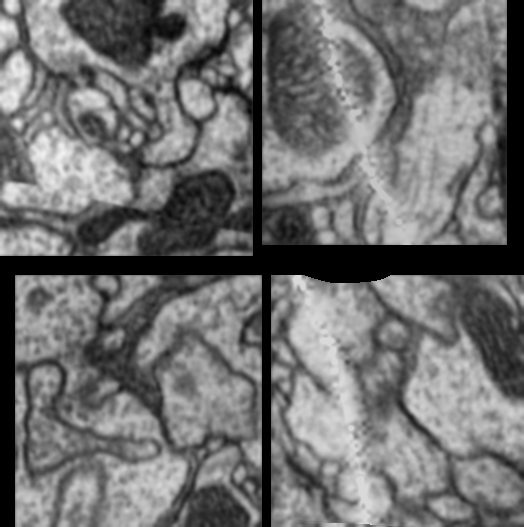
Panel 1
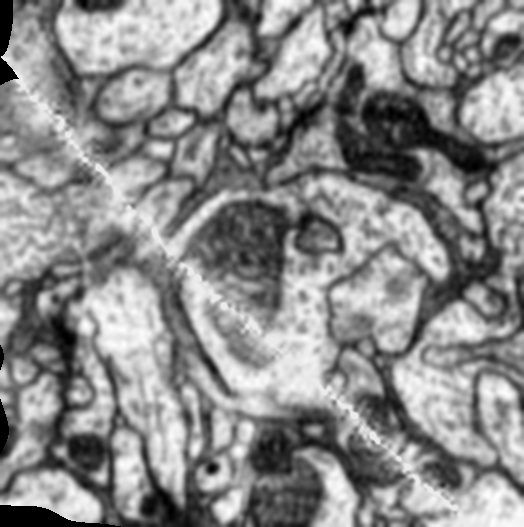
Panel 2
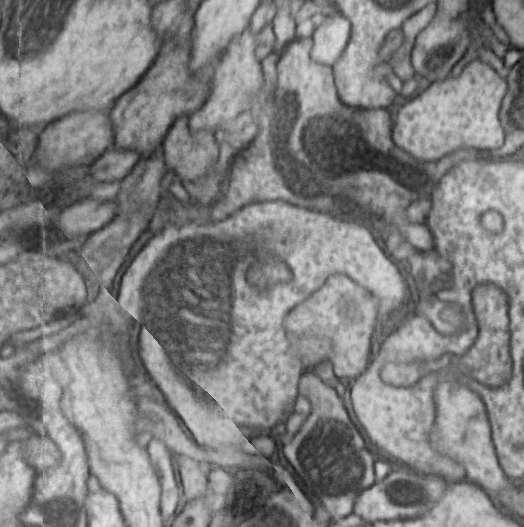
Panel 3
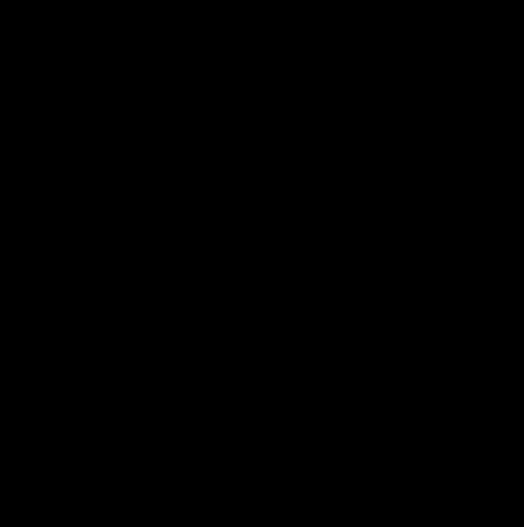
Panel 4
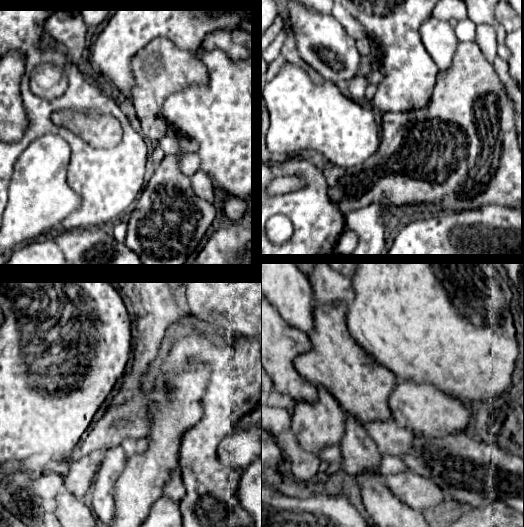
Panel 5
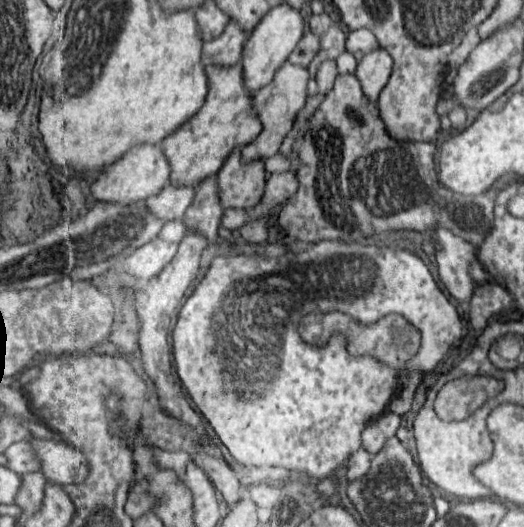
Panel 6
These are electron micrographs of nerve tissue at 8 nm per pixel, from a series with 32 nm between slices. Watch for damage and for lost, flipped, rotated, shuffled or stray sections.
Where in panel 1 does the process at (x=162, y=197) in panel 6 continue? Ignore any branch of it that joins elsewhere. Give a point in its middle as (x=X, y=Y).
(x=450, y=508)

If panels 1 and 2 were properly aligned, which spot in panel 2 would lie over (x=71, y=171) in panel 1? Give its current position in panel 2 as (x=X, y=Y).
(x=523, y=95)

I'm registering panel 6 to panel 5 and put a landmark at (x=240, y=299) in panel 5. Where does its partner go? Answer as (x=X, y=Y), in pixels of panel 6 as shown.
(x=61, y=318)

